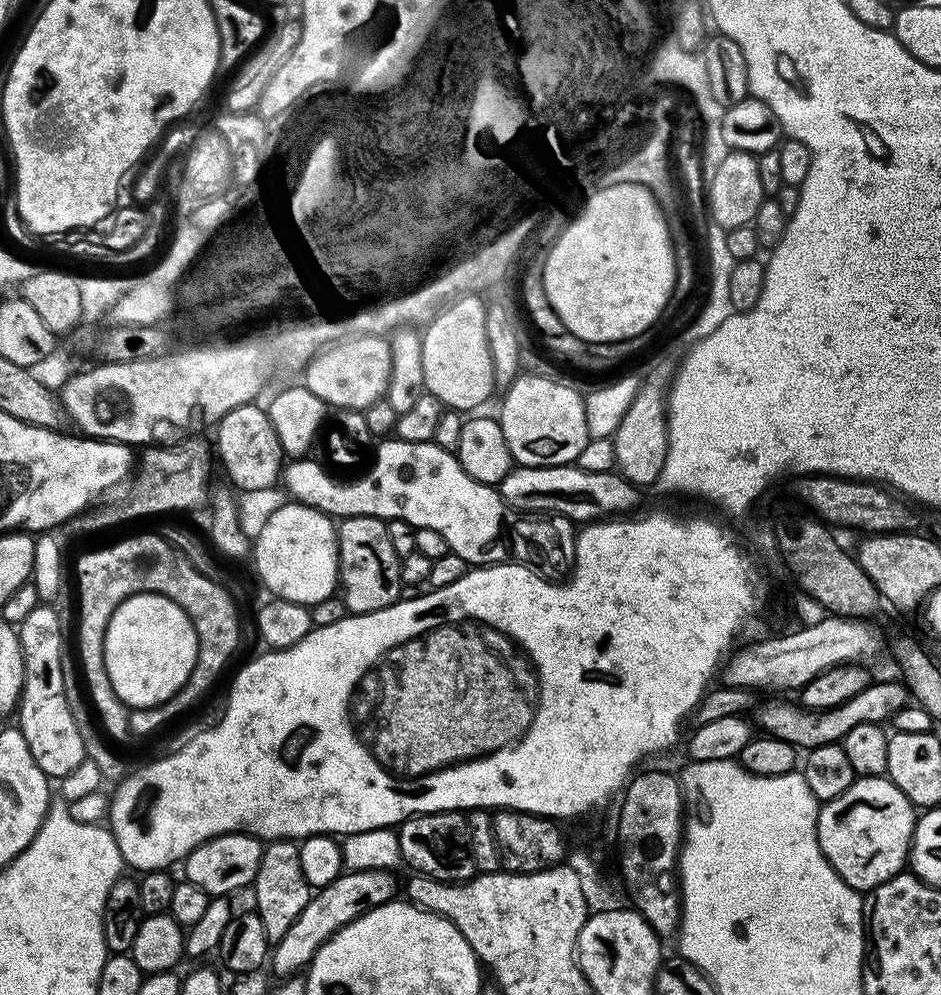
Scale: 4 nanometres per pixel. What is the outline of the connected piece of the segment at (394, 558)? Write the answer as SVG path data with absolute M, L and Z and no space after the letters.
M349 516L337 525L340 594L353 615L372 613L401 597L400 557L390 543L387 523L376 516Z

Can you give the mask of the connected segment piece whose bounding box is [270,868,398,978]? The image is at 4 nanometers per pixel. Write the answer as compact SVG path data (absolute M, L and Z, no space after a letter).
M368 869L347 871L340 874L328 887L319 889L304 908L297 920L290 926L270 954L272 970L278 978L297 975L311 963L313 955L338 929L372 908L391 903L397 896L398 878L391 869Z

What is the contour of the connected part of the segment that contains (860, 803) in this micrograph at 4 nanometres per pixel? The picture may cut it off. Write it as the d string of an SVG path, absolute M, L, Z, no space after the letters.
M887 775L861 776L840 798L820 804L816 833L832 869L850 887L868 894L905 871L917 819L917 809Z

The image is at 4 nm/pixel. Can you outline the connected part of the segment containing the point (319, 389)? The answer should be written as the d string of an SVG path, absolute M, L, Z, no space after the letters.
M364 334L353 344L325 347L303 369L303 387L318 394L325 406L367 410L387 393L388 379L392 376L392 345L384 338L380 334Z

